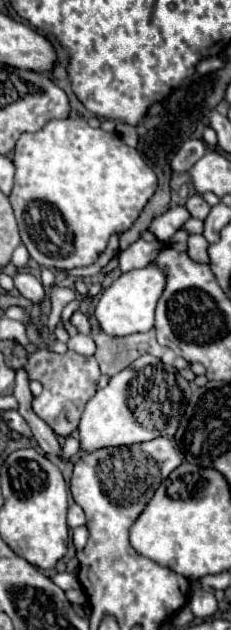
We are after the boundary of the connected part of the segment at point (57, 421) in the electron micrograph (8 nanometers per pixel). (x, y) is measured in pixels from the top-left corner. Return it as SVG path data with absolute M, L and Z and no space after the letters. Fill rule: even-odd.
M46 348L36 350L30 354L26 362L26 370L30 374L30 380L38 380L42 384L42 394L34 398L32 410L58 434L58 436L70 436L72 430L78 426L78 420L82 416L82 410L86 402L94 396L96 384L100 378L100 368L94 360L94 356L80 356L76 352L48 352Z

